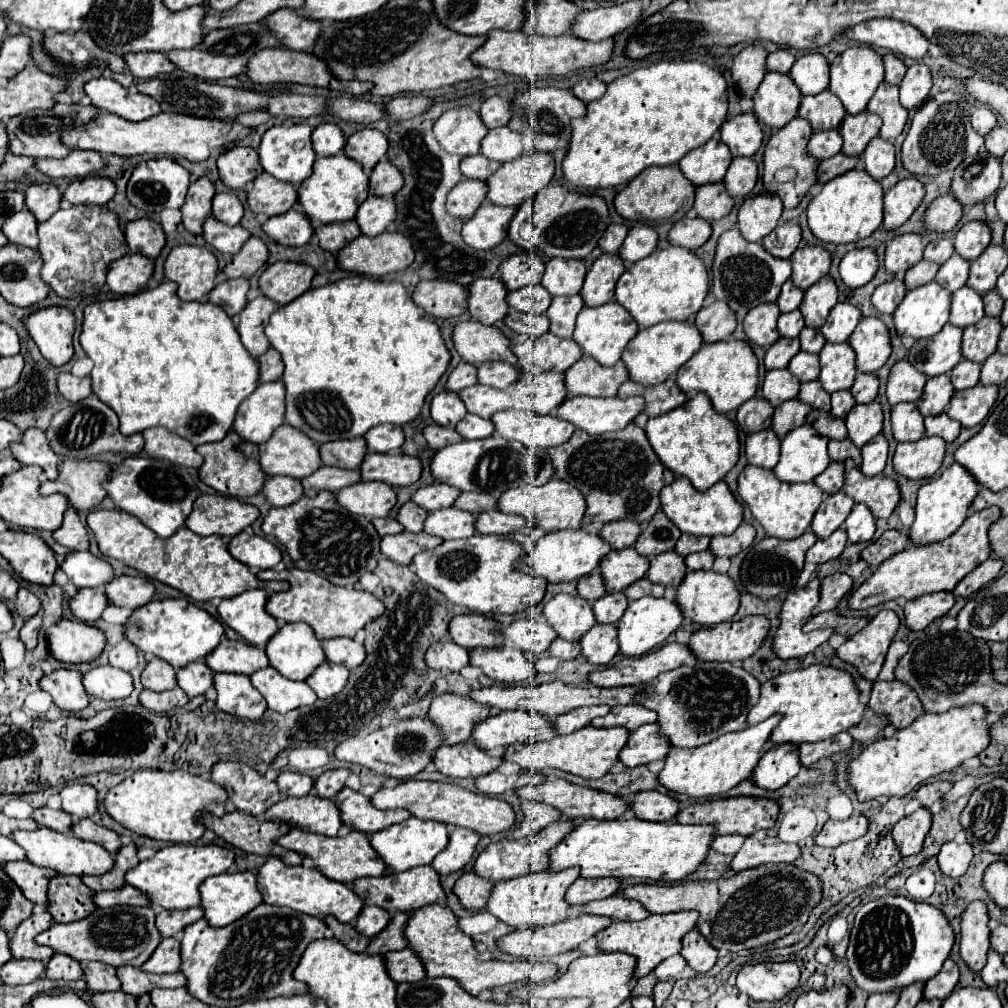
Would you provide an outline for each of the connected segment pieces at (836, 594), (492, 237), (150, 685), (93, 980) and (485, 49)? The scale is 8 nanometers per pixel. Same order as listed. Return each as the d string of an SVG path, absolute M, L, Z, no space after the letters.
M835 572L835 574L823 578L821 580L821 590L819 590L821 600L819 600L819 604L815 606L813 612L819 614L819 612L825 612L825 610L837 608L841 598L845 594L849 594L851 588L853 588L853 578L849 574L845 574L845 572Z
M481 204L479 210L463 224L461 236L465 238L465 244L477 250L491 250L495 248L505 236L511 216L515 214L515 208L495 206L495 204Z
M153 658L147 662L143 674L141 674L141 684L147 690L155 690L155 692L165 692L165 690L173 690L177 686L175 682L175 668L165 664L165 660Z
M89 962L85 964L85 980L89 984L89 990L93 992L111 992L119 990L121 982L117 980L117 970L109 964L101 962Z
M521 30L517 32L489 32L487 42L475 50L473 62L493 68L493 70L503 70L507 74L517 74L517 76L563 76L571 70L579 68L591 68L599 64L607 64L613 56L615 50L615 40L601 40L601 42L589 42L581 40L573 34L563 34L563 36L541 36L541 34L525 34Z

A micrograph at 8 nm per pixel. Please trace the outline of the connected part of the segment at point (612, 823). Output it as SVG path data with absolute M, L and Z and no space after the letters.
M641 818L583 820L557 848L551 850L551 870L581 866L583 878L635 876L653 882L681 882L707 860L715 838L713 824L687 826L675 820L649 822Z

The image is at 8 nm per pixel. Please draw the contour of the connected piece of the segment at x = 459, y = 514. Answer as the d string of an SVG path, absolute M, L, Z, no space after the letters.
M443 508L429 512L425 520L425 532L443 540L469 538L475 534L475 516L457 508Z

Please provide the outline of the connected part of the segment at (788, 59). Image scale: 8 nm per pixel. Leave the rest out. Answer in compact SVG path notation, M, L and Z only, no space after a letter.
M777 50L777 52L771 52L767 56L767 72L779 72L779 74L787 74L789 68L793 66L795 62L795 56L787 50Z

